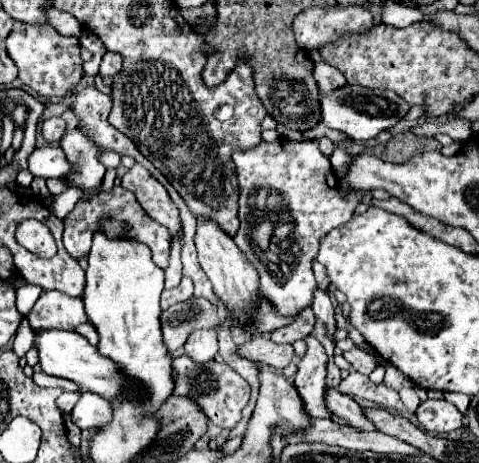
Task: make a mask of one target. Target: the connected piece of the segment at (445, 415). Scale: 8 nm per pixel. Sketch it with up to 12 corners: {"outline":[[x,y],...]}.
{"outline":[[427,399],[415,411],[425,431],[461,427],[461,413],[445,399]]}

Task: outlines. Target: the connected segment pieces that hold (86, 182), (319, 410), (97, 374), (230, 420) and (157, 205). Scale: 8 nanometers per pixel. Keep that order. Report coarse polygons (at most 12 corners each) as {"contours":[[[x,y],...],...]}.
{"contours":[[[81,129],[61,137],[73,167],[63,177],[85,193],[103,183],[103,149]],[[313,335],[299,361],[295,389],[313,419],[331,419],[325,409],[327,355]],[[75,331],[35,335],[39,365],[109,401],[125,375]],[[173,361],[177,395],[233,429],[251,387],[223,361]],[[143,165],[123,175],[149,217],[175,237],[179,209]]]}

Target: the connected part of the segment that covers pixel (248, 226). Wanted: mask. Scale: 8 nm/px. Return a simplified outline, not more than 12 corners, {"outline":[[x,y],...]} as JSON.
{"outline":[[317,141],[235,151],[235,243],[281,315],[313,301],[313,261],[345,225]]}

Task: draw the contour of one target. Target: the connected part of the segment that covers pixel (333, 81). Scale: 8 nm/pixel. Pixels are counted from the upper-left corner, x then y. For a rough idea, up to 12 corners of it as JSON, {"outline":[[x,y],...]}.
{"outline":[[315,63],[315,79],[323,93],[347,85],[341,71]]}

